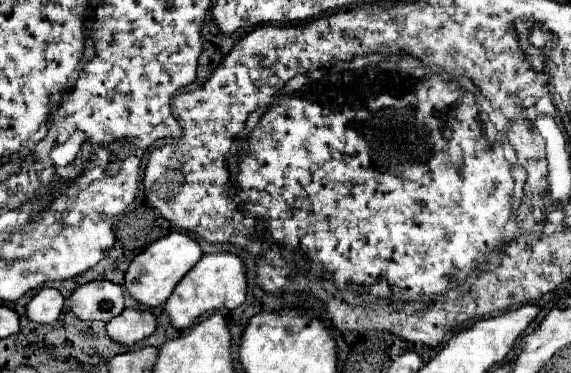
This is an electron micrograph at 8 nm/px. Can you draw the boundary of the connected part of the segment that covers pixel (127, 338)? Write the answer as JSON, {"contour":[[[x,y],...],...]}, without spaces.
{"contour":[[[123,310],[111,322],[107,322],[107,336],[119,344],[135,344],[155,332],[155,316],[147,310]]]}

